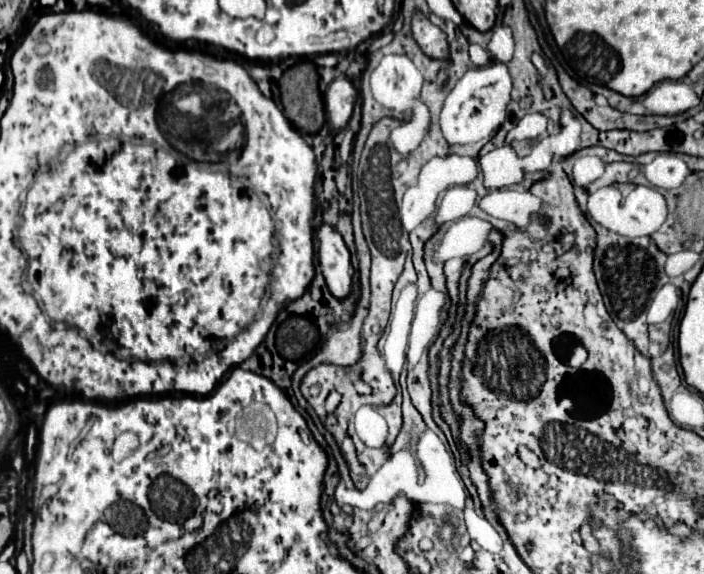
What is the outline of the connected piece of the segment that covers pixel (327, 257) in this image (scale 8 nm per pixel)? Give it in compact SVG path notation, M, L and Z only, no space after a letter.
M327 222L317 228L319 266L335 298L347 298L351 290L351 254L341 234Z

